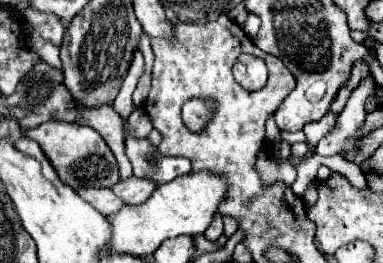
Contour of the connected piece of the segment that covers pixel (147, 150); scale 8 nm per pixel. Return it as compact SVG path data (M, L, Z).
M126 127L126 155L134 167L134 175L154 181L154 185L168 183L192 171L188 159L160 155L156 147L148 143L148 139L134 139L128 133L128 127Z

